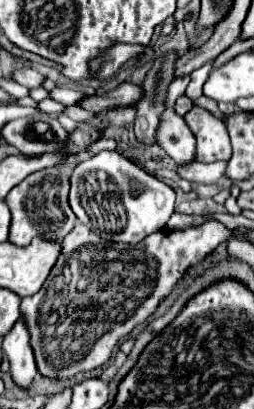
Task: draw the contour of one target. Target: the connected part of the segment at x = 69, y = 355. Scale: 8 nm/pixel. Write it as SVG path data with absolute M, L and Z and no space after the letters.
M205 222L201 226L177 232L155 232L135 246L123 246L117 242L101 240L95 232L87 230L87 226L75 224L75 228L63 240L63 254L53 266L47 282L37 294L23 298L21 302L21 320L31 334L31 348L37 360L37 370L53 380L69 380L79 372L89 372L103 366L111 358L115 346L149 316L153 316L155 308L173 292L187 270L211 256L221 242L231 238L231 234L233 230L221 222Z

